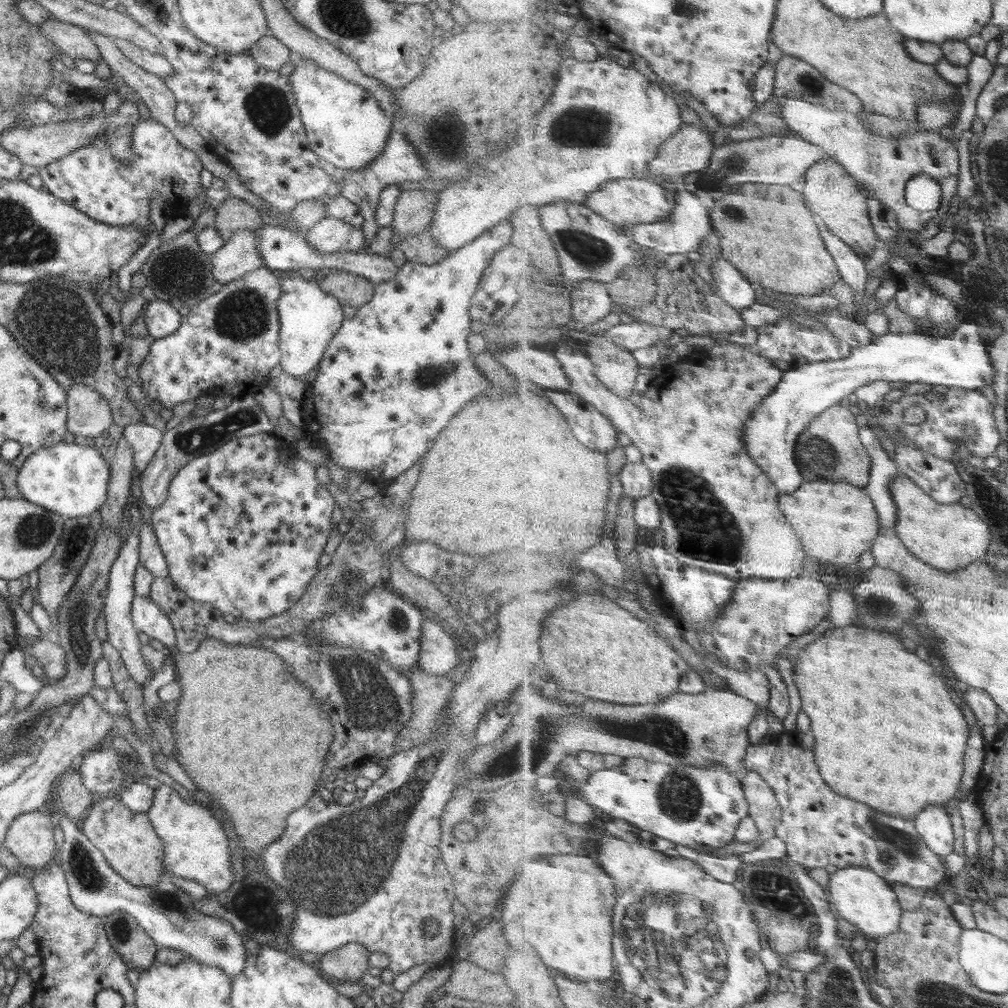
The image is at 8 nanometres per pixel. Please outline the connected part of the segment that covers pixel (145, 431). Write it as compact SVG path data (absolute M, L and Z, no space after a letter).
M136 422L124 427L123 436L134 452L135 468L141 473L144 472L160 448L163 439L162 430L144 422Z

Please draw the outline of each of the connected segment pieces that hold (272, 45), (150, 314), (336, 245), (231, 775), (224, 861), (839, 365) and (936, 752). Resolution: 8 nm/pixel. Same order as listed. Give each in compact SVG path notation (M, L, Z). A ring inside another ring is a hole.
M268 34L252 44L249 54L256 64L266 70L279 71L290 61L290 49L272 34Z
M160 300L149 301L143 316L151 339L161 339L174 334L182 320L177 306Z
M322 218L311 229L304 233L304 238L310 247L326 253L362 252L365 242L363 230L352 228L344 220Z
M206 638L195 652L186 654L180 652L174 656L172 662L175 666L175 676L178 684L181 686L181 696L176 704L176 714L174 714L174 726L172 726L172 738L174 738L174 746L176 748L176 762L184 768L186 774L190 776L190 780L204 792L208 792L216 804L220 804L226 812L226 816L230 818L234 832L238 836L240 843L238 846L242 848L242 852L250 858L261 856L264 849L272 842L276 842L287 825L288 815L298 807L304 806L315 792L316 786L328 772L325 758L328 747L332 743L332 735L330 720L318 708L318 702L312 698L310 688L304 688L294 674L288 670L288 666L274 655L270 650L254 645L228 645L224 642L215 640L216 638Z
M130 755L126 759L126 763L130 768L130 782L146 784L148 788L154 790L152 806L146 813L156 834L163 842L165 852L163 869L166 875L194 880L204 886L208 893L216 894L228 890L234 883L234 876L232 876L230 868L228 840L226 840L224 830L218 824L218 820L206 808L192 804L192 802L185 802L176 794L172 786L162 783L158 778L146 775L146 772L140 768L140 761L136 755ZM134 765L136 765L136 770L132 769Z
M964 321L952 338L938 337L935 334L920 332L894 333L876 336L868 346L854 347L848 358L811 362L798 368L790 368L780 382L777 392L766 398L756 410L754 418L746 422L744 439L748 453L758 461L773 478L781 494L794 494L804 486L798 466L797 446L801 434L810 428L812 421L826 410L836 406L870 383L876 382L923 382L940 384L948 388L960 387L968 390L981 390L991 386L996 370L988 351L980 338L980 326Z
M853 625L836 628L834 632L828 632L819 638L799 657L799 662L795 666L795 684L800 690L802 710L814 720L814 734L818 738L818 750L815 751L820 772L834 791L853 799L858 798L860 802L870 802L874 808L881 811L886 810L887 813L913 819L928 806L950 807L953 804L966 772L964 758L972 736L972 727L968 724L962 708L952 700L952 692L946 680L936 672L936 668L930 662L922 660L918 654L910 652L896 636L874 630L870 632L864 627Z

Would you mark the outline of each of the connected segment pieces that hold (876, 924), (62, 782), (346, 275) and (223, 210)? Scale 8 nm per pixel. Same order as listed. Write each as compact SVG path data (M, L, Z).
M864 866L838 870L832 876L828 891L829 899L836 906L839 914L859 926L861 932L869 939L888 937L900 930L905 914L901 899L893 885L874 870Z
M71 768L56 781L57 788L53 790L56 800L61 802L64 812L80 825L93 806L94 794L82 784L80 774Z
M328 271L317 280L318 286L336 297L344 306L358 308L366 304L374 294L375 283L348 271Z
M227 196L217 206L215 222L212 225L226 243L239 229L258 230L263 225L261 212L246 201Z

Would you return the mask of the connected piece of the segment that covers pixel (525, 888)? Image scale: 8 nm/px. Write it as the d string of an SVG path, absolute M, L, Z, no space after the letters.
M593 854L546 856L517 870L515 880L499 905L496 918L503 923L505 938L511 948L534 946L544 962L558 968L574 980L602 980L614 976L614 939L616 930L612 920L618 906L616 879L608 874Z

